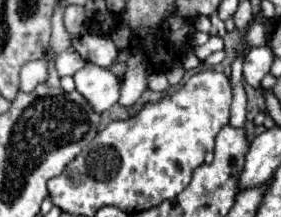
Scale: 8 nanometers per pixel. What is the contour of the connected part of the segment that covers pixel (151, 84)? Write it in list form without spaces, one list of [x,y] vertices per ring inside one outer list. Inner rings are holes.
[[[161,71],[149,75],[148,87],[154,91],[166,91],[168,84],[166,75]]]

